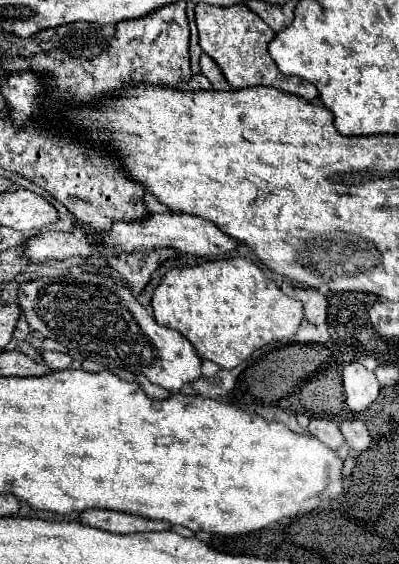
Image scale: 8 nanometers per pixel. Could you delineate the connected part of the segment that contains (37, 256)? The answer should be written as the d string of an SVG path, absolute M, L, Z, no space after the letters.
M83 230L71 232L49 232L35 236L25 242L27 258L31 264L41 264L45 260L65 260L65 258L91 258L95 250L91 248Z

